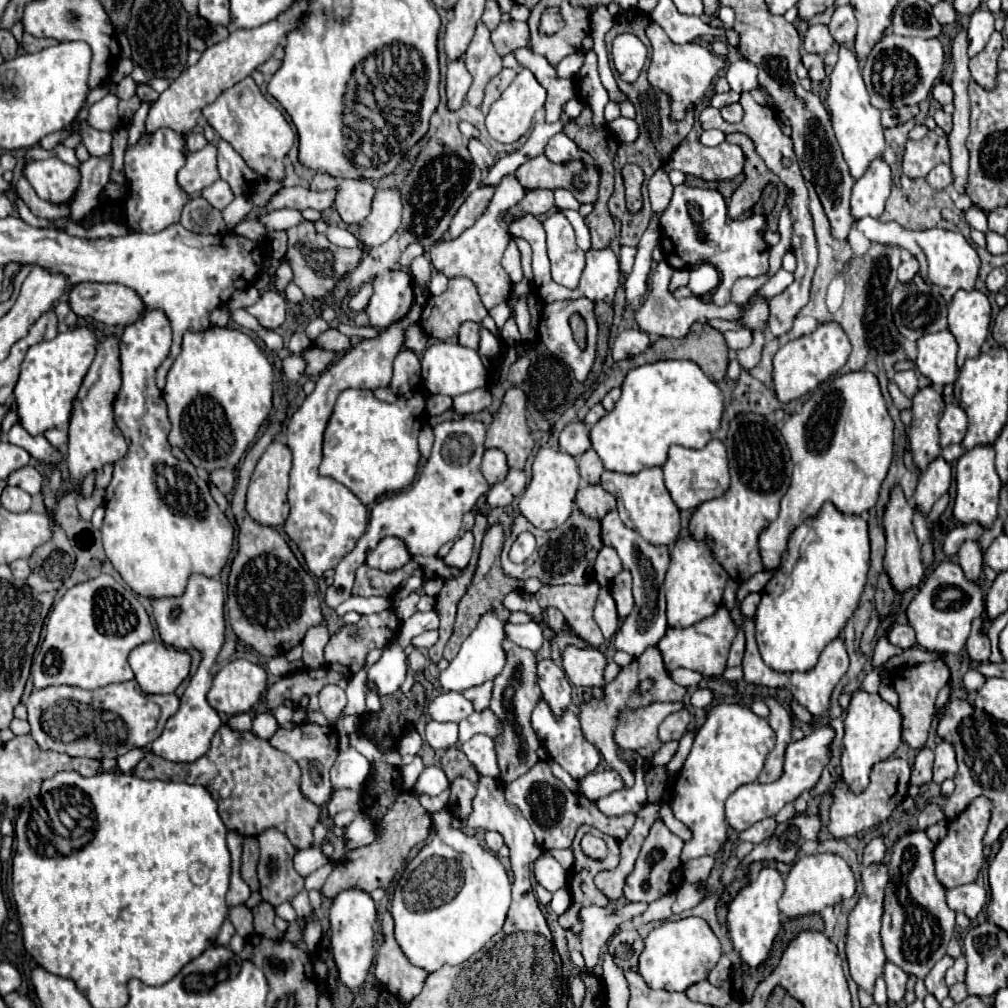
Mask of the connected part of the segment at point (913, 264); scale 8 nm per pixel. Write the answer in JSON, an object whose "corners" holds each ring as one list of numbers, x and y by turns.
{"corners":[[910,257,910,259,902,261,902,265,900,265,900,269,898,269,898,279,900,279,902,283,910,283,916,273,918,273,918,261,916,261,914,257]]}

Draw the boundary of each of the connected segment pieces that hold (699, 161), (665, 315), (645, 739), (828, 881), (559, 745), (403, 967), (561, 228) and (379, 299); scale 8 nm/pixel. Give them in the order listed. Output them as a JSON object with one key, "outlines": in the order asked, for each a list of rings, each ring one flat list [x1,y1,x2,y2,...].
{"outlines":[[[682,141,662,169,678,169,706,181,728,181,744,171,742,149,732,143,704,147,700,141]],[[663,259,656,265,656,269,650,275,650,291,646,299,642,301,640,309,636,311,636,323,642,331,658,337,682,337,690,329,694,321,708,321,708,319,728,319,734,321,740,317,740,307,736,303,728,303,724,307,718,307,714,303,704,303,698,297,688,297,688,299,674,299,674,295,669,291,669,284,674,269]],[[682,701,676,703,652,703,646,709,624,711,622,719,616,727,614,739,620,747,632,749,640,753,644,759,652,759,652,755,660,749,658,725,674,711,684,709]],[[804,855,794,861,790,873,786,875,786,889,778,901,780,911,786,917,800,917,810,913,820,913,828,905,836,905,842,899,850,899,856,893,856,877,848,863,840,855]],[[542,699,538,703,538,707,534,709,532,713,532,727,542,743,542,747,548,749,548,755,564,769,568,771,576,781,580,781,582,777,586,777,588,773,592,773,598,763,600,763,600,751,588,743,580,731,580,721,578,721,578,715,572,713,572,711,564,711,564,715,556,717,550,709,550,705]],[[388,911,382,915,380,925,384,941,376,955,374,973,392,995,402,1001,412,1001,420,993,428,973,422,967,412,965,402,953,400,945,394,939,394,921]],[[556,211,544,221,544,229,548,257,552,263,552,279,564,287,576,287,584,267,584,251,576,245,570,221]],[[392,269,372,279,372,299,366,307,370,325,374,329,384,329,394,319,406,315,412,303,412,275,408,269]]]}

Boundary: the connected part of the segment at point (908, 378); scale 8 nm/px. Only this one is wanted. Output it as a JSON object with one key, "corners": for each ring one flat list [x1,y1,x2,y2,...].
{"corners":[[914,371,896,373,896,375,894,375,894,383,900,387,900,391,902,391,906,397,914,397,914,393,918,391,918,379,916,379,916,373,914,373]]}

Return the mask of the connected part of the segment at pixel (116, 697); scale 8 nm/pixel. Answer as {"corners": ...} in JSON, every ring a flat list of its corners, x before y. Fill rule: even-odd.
{"corners":[[136,681,108,685,94,691,68,685,44,687,32,691,26,703,32,737,42,749,90,759,120,757,132,749,150,745,162,733,166,719,178,711,178,705,180,699,176,693,148,695]]}

